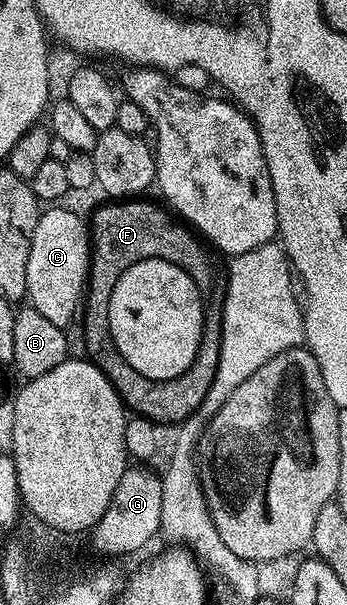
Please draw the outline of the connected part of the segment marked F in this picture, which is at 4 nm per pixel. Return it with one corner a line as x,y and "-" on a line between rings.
125,199
122,201
115,201
112,203
107,203
111,205
105,205
99,208
93,215
93,219
90,218
89,221
89,236
91,239
91,263
88,269
88,282
85,286
84,300
83,300
83,317
82,317
82,331
85,336
85,345
111,345
111,349
116,347
113,343
112,331
109,327
109,299
112,298
113,287
116,286
117,279
122,275
122,273
133,265
133,263
144,261
149,258
161,258
165,259
166,262
173,263
174,266
181,267
187,275
191,277
191,240
195,237
194,232
185,226
182,222
179,222
166,208
161,209
159,206
143,201
147,199

